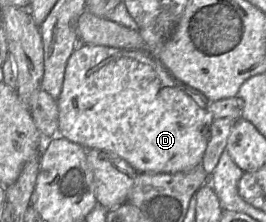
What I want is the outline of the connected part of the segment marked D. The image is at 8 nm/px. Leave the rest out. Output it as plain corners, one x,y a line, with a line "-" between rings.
79,44
68,59
62,90
57,99
58,103
58,135
79,144
84,148
107,151
128,162
138,173
176,173
188,171
201,164
209,141
209,128
212,126
213,115
210,103
200,91
175,79
160,63
157,55
152,55
147,49
122,49
102,45

